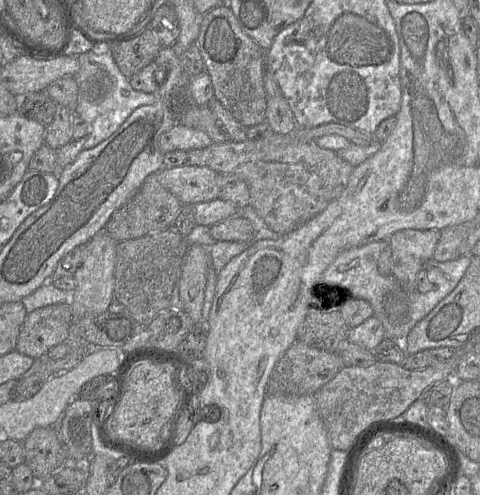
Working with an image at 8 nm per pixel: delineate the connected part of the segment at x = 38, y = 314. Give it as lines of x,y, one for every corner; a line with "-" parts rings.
53,304
27,313
16,350
33,359
46,356
50,348
67,341
71,324
72,311
68,304

